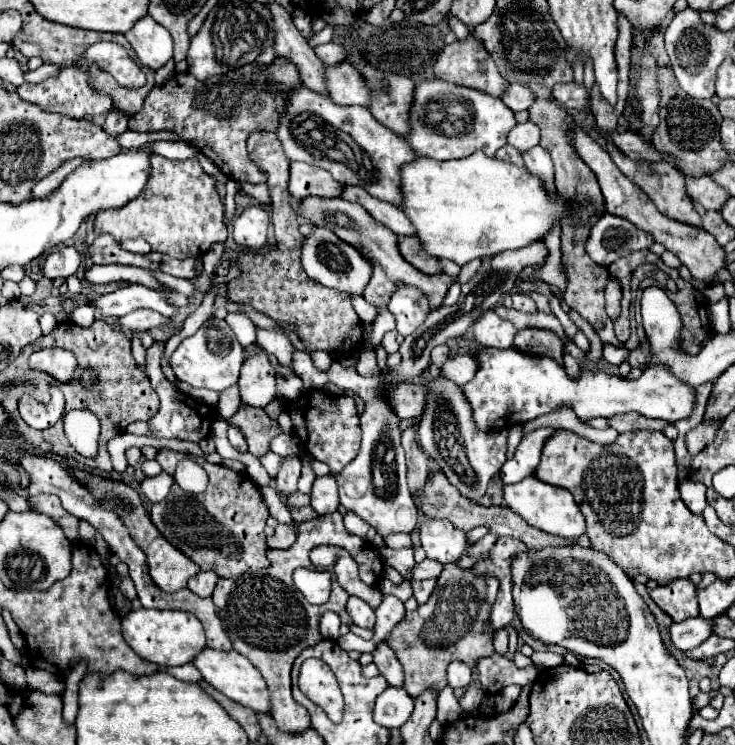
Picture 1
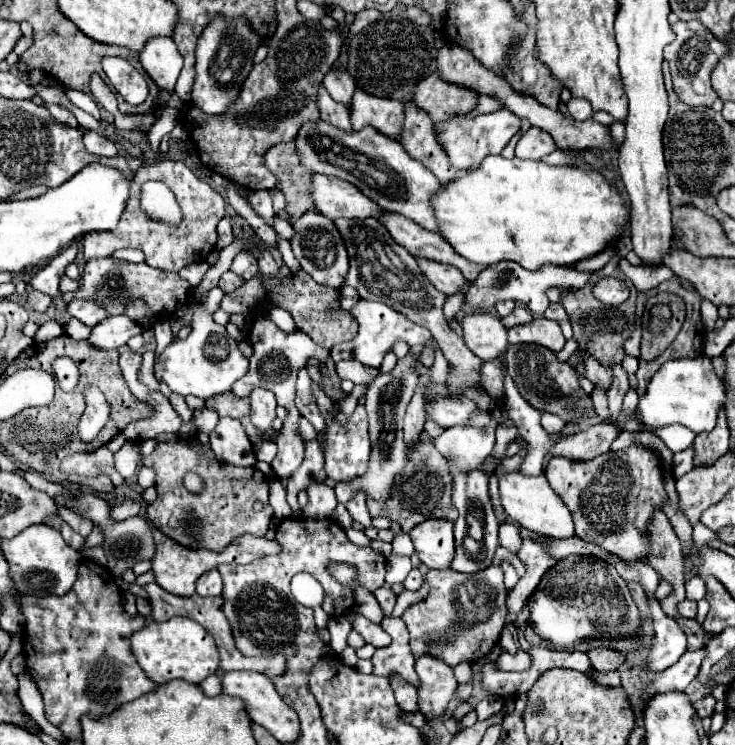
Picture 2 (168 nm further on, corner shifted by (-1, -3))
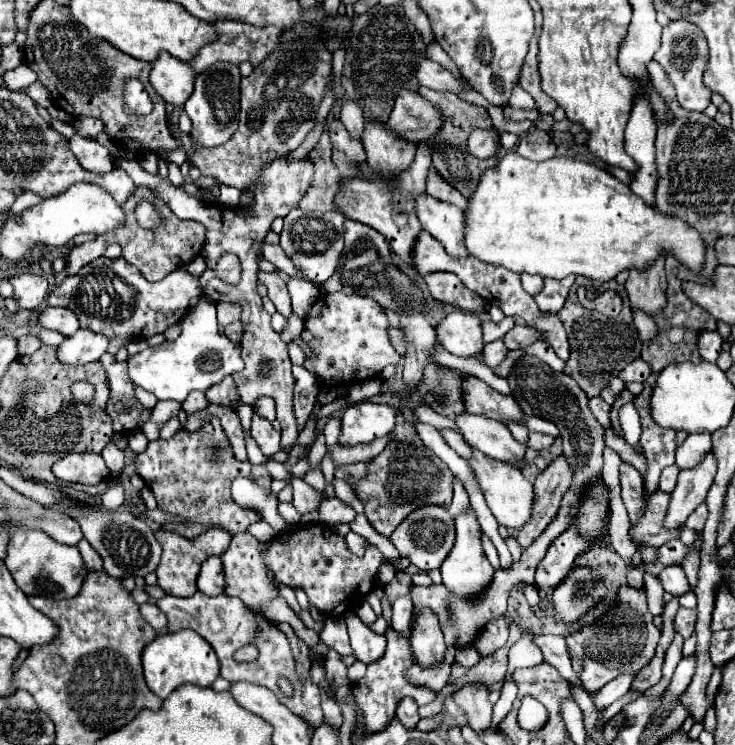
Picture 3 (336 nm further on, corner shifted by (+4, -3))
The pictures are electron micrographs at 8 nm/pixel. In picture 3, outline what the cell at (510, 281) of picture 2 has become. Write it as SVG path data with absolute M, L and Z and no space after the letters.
M521 273L521 285L523 289L529 293L529 295L537 295L543 287L543 279L539 275L527 275L527 273Z

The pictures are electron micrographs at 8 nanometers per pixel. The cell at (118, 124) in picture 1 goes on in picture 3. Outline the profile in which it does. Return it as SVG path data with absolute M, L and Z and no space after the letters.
M73 135L69 141L69 147L83 169L93 171L93 173L109 173L113 169L109 149L103 147L101 143L97 143L95 139L85 139L85 137Z

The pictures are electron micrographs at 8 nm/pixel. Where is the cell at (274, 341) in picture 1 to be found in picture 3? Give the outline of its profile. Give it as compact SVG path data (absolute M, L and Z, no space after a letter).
M323 433L315 439L315 443L313 443L313 447L309 449L309 457L307 457L307 461L309 461L309 469L317 469L319 465L321 465L321 461L323 461L323 457L325 457L325 437L323 437Z

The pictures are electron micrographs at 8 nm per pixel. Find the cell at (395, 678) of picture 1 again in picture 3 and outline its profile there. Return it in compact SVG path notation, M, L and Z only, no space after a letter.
M403 699L397 707L397 715L399 723L405 727L405 729L415 729L417 723L419 723L419 715L417 715L417 703L413 703L411 699Z

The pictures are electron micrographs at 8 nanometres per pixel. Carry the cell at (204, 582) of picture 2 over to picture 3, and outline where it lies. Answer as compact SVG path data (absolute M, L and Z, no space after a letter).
M209 557L201 565L201 573L197 579L197 587L201 593L209 597L217 597L225 589L225 575L223 575L223 563L221 557Z

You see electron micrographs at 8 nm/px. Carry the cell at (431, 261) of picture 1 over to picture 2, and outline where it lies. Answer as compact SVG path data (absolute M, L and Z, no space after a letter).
M418 257L416 261L422 273L428 277L428 281L446 295L452 295L464 283L462 271L458 271L454 265L446 265L446 263L438 263L438 261L422 259L422 257Z

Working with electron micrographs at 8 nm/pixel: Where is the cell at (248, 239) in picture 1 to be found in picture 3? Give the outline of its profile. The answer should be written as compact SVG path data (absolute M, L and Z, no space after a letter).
M259 271L259 281L265 283L265 287L269 289L269 299L275 303L277 311L283 317L289 317L291 315L291 299L289 299L285 281L277 273L263 273L263 271Z

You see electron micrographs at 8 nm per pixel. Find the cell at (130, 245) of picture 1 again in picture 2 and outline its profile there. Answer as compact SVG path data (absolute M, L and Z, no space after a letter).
M120 249L114 253L116 259L124 259L124 261L134 261L134 263L142 263L144 255L140 249Z

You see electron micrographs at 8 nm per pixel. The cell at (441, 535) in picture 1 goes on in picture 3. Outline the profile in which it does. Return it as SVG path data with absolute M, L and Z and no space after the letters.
M425 505L425 507L415 509L413 513L409 513L389 539L397 547L401 557L407 557L411 561L411 565L419 567L421 571L431 571L431 569L441 567L441 563L445 561L445 557L449 555L449 551L455 543L455 521L447 513L445 507Z

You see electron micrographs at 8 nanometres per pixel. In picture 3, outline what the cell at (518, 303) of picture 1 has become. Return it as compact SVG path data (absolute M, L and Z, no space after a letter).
M483 311L483 313L479 315L479 321L481 321L481 327L483 327L483 341L485 341L485 343L491 343L491 341L495 341L495 339L501 339L501 337L503 337L507 331L511 331L513 325L515 325L513 317L505 317L503 321L495 323L495 321L489 317L487 311Z

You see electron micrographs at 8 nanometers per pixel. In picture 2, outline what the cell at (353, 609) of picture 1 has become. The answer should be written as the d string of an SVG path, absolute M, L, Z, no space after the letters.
M356 615L354 617L354 623L352 627L366 639L366 643L374 645L374 647L386 647L390 643L390 637L384 633L384 629L372 621L368 621L366 617L362 615Z

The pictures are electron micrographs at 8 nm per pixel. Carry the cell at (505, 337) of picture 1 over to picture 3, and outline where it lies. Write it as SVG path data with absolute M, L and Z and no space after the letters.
M453 311L435 325L437 343L459 357L473 357L483 351L481 323L477 315Z

